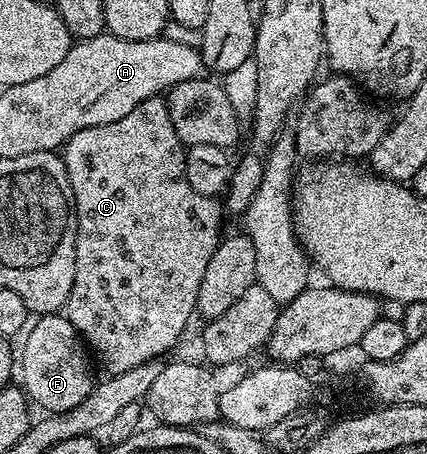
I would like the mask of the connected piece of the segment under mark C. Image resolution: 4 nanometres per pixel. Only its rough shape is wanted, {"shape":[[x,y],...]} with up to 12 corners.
{"shape":[[167,100],[73,133],[65,316],[112,375],[178,345],[224,234]]}

